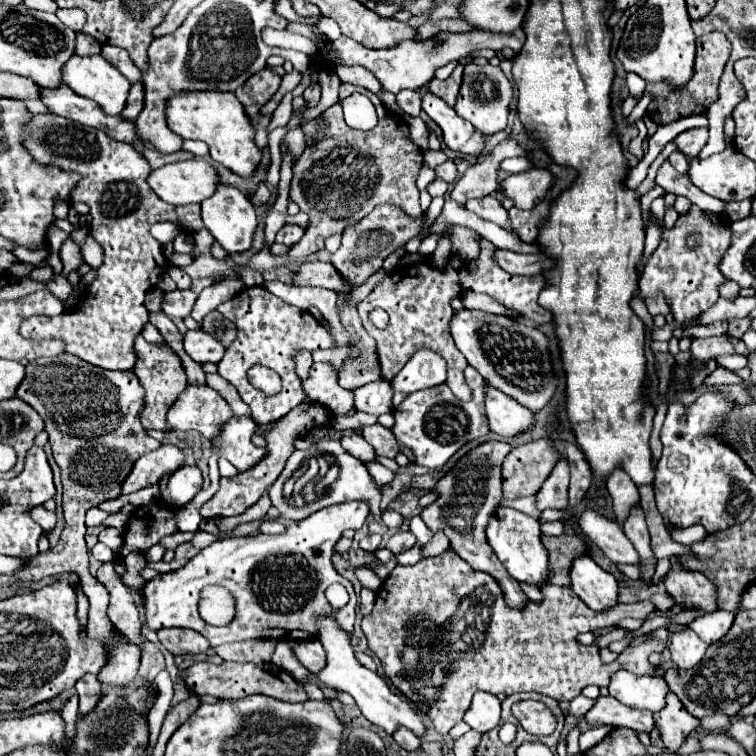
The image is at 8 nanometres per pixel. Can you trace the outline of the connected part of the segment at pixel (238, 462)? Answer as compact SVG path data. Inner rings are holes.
M231 417L209 441L211 449L219 453L219 457L231 461L239 471L247 471L265 457L265 449L255 449L251 443L253 431L255 421L251 417Z

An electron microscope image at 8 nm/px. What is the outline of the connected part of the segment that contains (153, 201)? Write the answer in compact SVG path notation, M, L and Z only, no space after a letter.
M53 113L31 115L25 127L23 145L31 153L31 157L35 157L35 161L39 161L41 165L55 165L59 169L81 175L81 181L75 185L75 191L71 191L71 201L81 201L89 205L89 215L91 215L89 233L103 247L105 257L103 257L103 265L97 269L99 273L97 281L87 289L83 301L73 311L65 315L57 315L57 317L41 317L41 315L29 317L21 325L21 335L27 339L41 339L41 341L61 339L65 343L65 353L71 353L101 369L133 369L137 361L135 347L133 347L135 337L141 335L143 327L149 323L149 311L145 309L145 303L143 303L145 293L157 285L166 267L162 246L151 237L149 229L153 223L171 221L175 225L181 225L183 229L195 231L203 227L201 205L163 203L143 179L151 173L151 167L145 161L145 157L135 147L107 137L107 133L103 133L101 129L87 129L85 125L67 121L65 117L59 117Z

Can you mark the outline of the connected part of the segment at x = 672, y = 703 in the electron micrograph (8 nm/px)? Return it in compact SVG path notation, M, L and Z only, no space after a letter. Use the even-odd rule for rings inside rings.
M671 691L667 693L667 705L659 713L653 713L653 717L655 729L659 731L665 747L671 751L685 741L689 731L700 725L700 720L689 714Z

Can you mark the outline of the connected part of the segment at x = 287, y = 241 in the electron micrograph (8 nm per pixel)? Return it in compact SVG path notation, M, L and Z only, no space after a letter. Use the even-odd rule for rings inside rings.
M285 223L285 225L279 229L279 233L277 233L277 243L283 243L283 245L291 247L291 245L295 245L295 243L303 237L303 233L305 233L303 227Z

